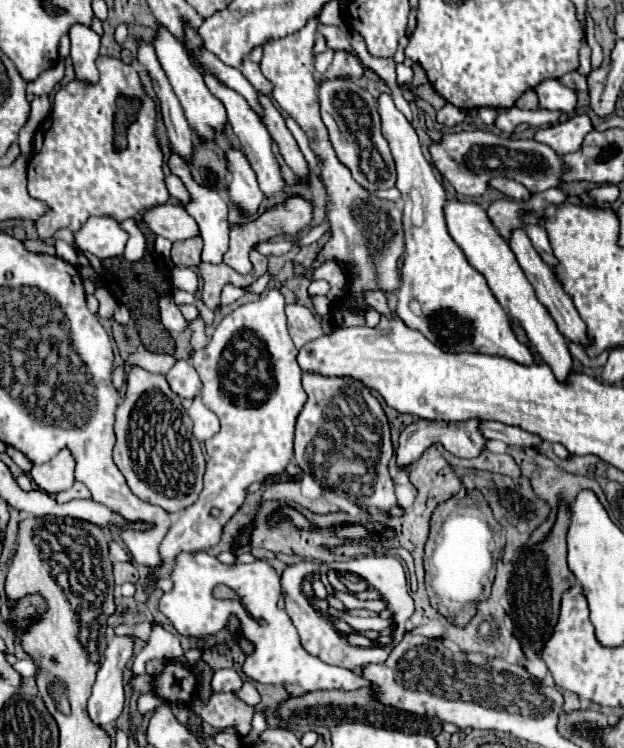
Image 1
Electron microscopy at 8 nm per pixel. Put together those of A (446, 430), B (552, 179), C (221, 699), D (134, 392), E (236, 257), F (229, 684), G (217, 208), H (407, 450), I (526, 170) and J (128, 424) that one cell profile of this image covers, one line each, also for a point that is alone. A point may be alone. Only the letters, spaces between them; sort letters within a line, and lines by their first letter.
A H
B I
C
D J
E
F
G

